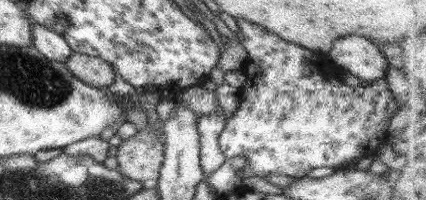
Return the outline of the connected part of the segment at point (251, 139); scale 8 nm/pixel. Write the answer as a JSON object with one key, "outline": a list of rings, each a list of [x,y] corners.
{"outline":[[[235,19],[235,21],[238,27],[236,37],[243,49],[245,49],[247,56],[247,59],[243,64],[243,72],[246,78],[245,83],[238,88],[238,107],[226,122],[221,133],[219,133],[218,147],[221,153],[223,153],[225,159],[229,161],[230,158],[243,156],[249,162],[249,165],[247,165],[245,169],[239,170],[236,173],[240,178],[262,176],[273,173],[275,173],[275,175],[287,175],[287,177],[304,178],[312,169],[321,167],[337,169],[341,164],[349,162],[359,156],[365,157],[374,155],[376,149],[384,142],[397,135],[401,127],[404,125],[405,122],[402,108],[393,97],[393,94],[389,91],[387,80],[385,80],[385,78],[372,81],[365,87],[360,85],[354,87],[347,86],[337,78],[335,79],[334,76],[329,77],[329,75],[325,73],[325,71],[331,71],[331,63],[321,65],[321,63],[319,63],[319,57],[317,57],[313,51],[305,49],[305,47],[299,47],[299,45],[293,45],[293,43],[287,43],[287,41],[283,41],[281,37],[275,37],[273,33],[255,27],[253,23],[247,23],[247,21],[241,21],[241,19]]]}

